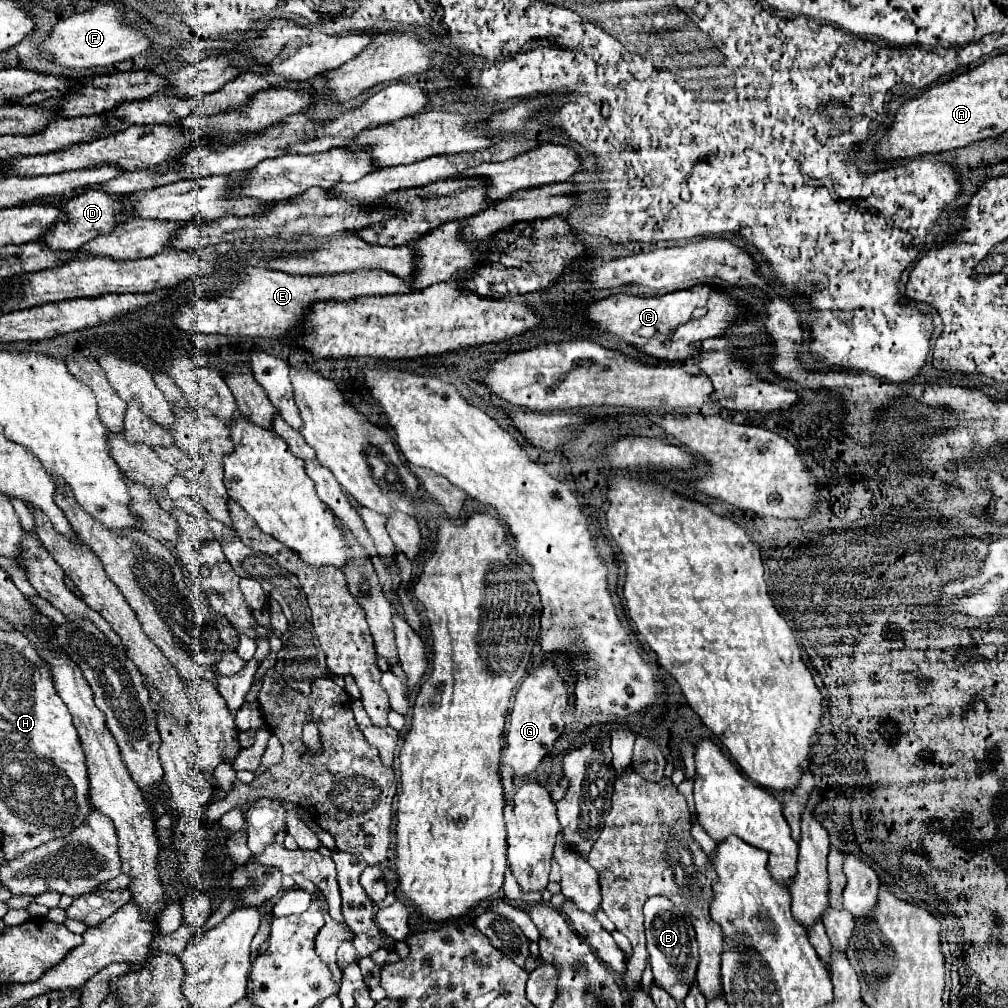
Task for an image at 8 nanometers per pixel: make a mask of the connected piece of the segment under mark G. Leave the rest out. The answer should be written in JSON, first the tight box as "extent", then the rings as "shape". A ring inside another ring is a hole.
{"extent":[499,663,569,777],"shape":[[[545,663],[531,675],[527,675],[527,679],[521,683],[515,695],[515,703],[511,709],[505,749],[499,763],[499,775],[505,771],[501,769],[501,765],[511,767],[511,773],[515,777],[533,773],[541,763],[541,759],[553,749],[553,743],[563,733],[567,707],[569,707],[569,685],[565,685],[565,681],[557,675],[551,663]]]}

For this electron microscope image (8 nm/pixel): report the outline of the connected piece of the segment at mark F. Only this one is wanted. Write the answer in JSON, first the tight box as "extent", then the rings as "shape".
{"extent":[37,5,149,69],"shape":[[[97,5],[91,11],[61,19],[49,37],[37,45],[39,53],[47,53],[51,61],[63,69],[91,69],[91,67],[107,67],[119,63],[123,59],[131,59],[143,53],[149,47],[149,39],[141,35],[133,25],[125,25],[117,7],[113,5]]]}

